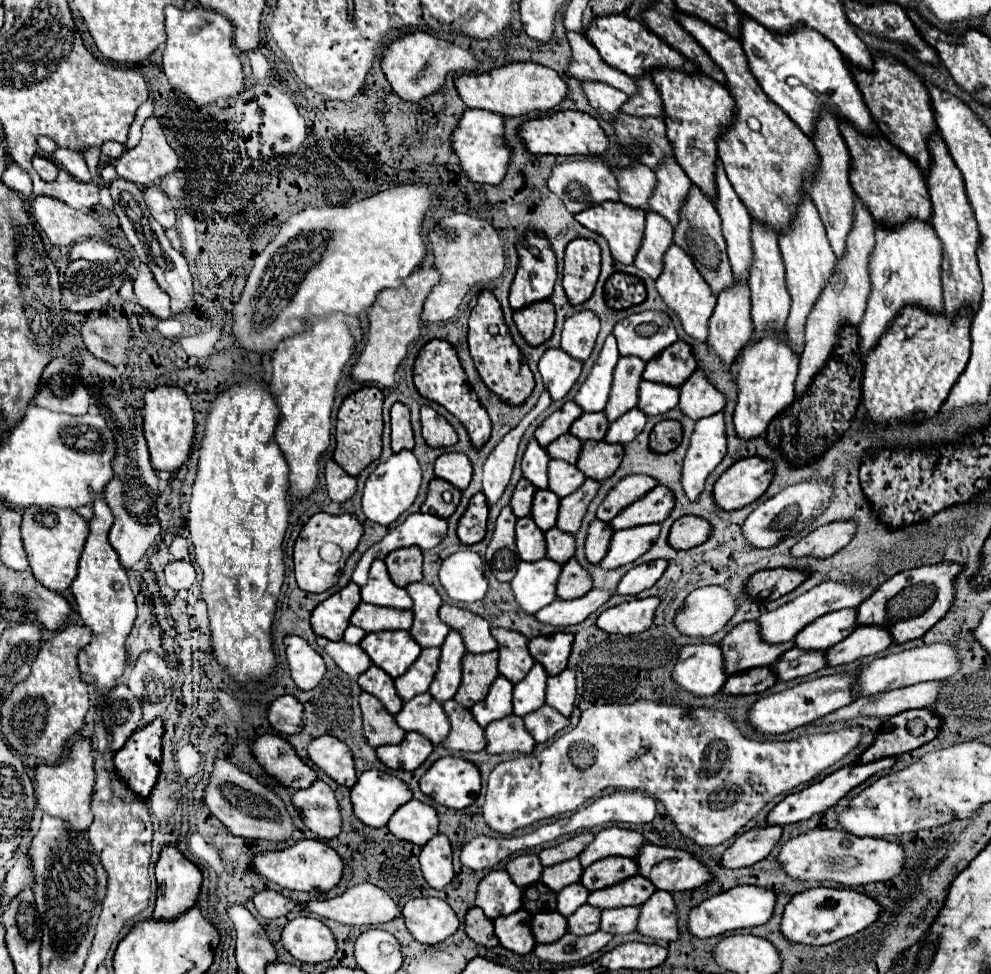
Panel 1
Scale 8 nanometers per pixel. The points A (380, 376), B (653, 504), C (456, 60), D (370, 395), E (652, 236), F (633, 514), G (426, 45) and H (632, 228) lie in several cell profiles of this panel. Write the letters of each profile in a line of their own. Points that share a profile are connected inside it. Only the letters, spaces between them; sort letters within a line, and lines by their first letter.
A
B F
C G
D
E
H

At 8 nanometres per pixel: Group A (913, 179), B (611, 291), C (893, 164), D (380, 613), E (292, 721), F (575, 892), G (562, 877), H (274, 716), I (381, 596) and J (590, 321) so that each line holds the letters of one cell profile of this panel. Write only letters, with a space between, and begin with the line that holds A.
A C
B
D
E H
F
G
I
J

